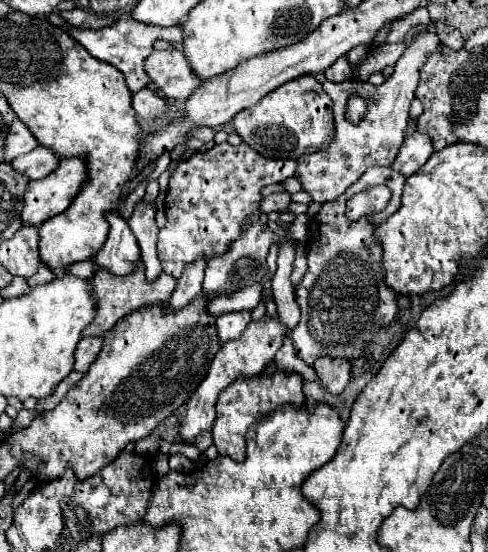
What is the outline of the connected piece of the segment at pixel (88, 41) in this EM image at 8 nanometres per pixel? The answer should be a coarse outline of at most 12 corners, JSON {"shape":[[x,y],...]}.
{"shape":[[118,18],[100,30],[68,28],[94,58],[118,68],[130,92],[152,80],[156,40],[182,42],[182,26]]}

